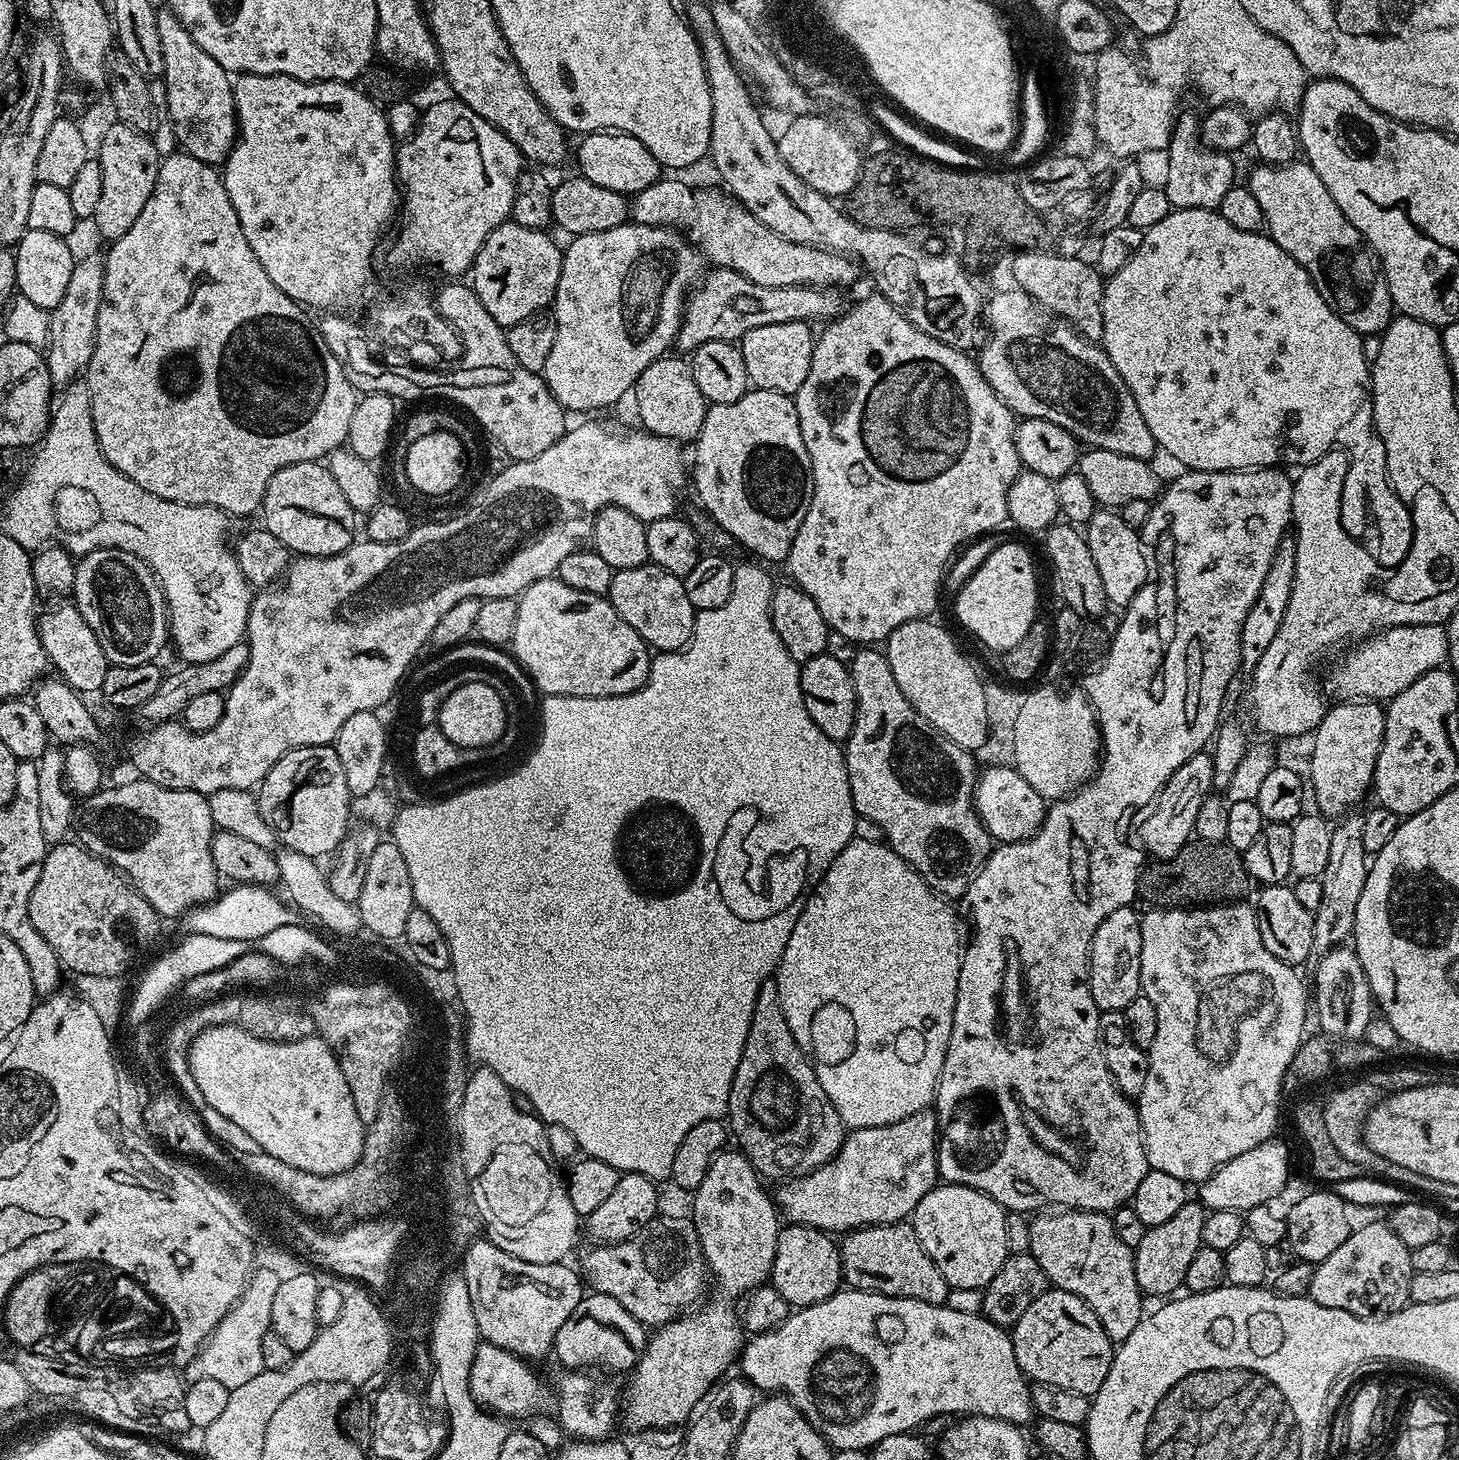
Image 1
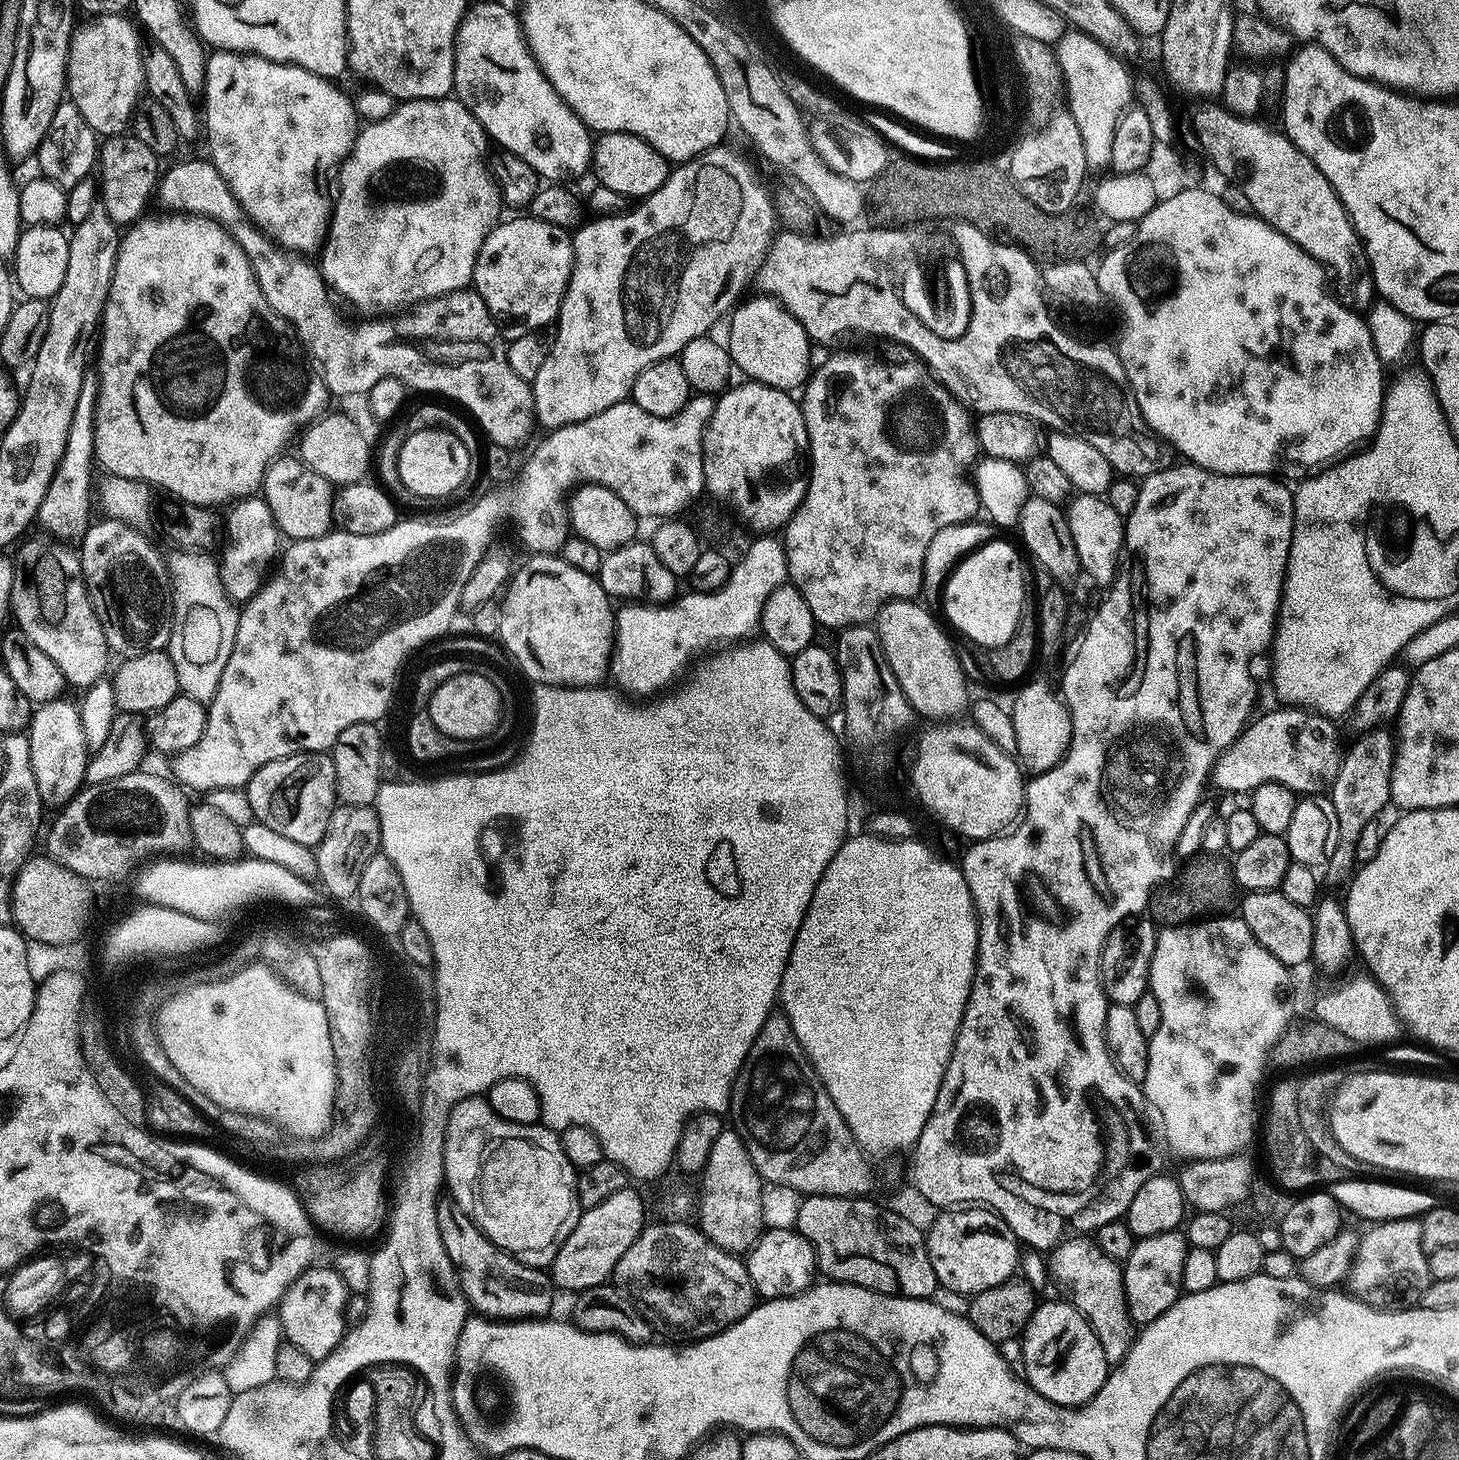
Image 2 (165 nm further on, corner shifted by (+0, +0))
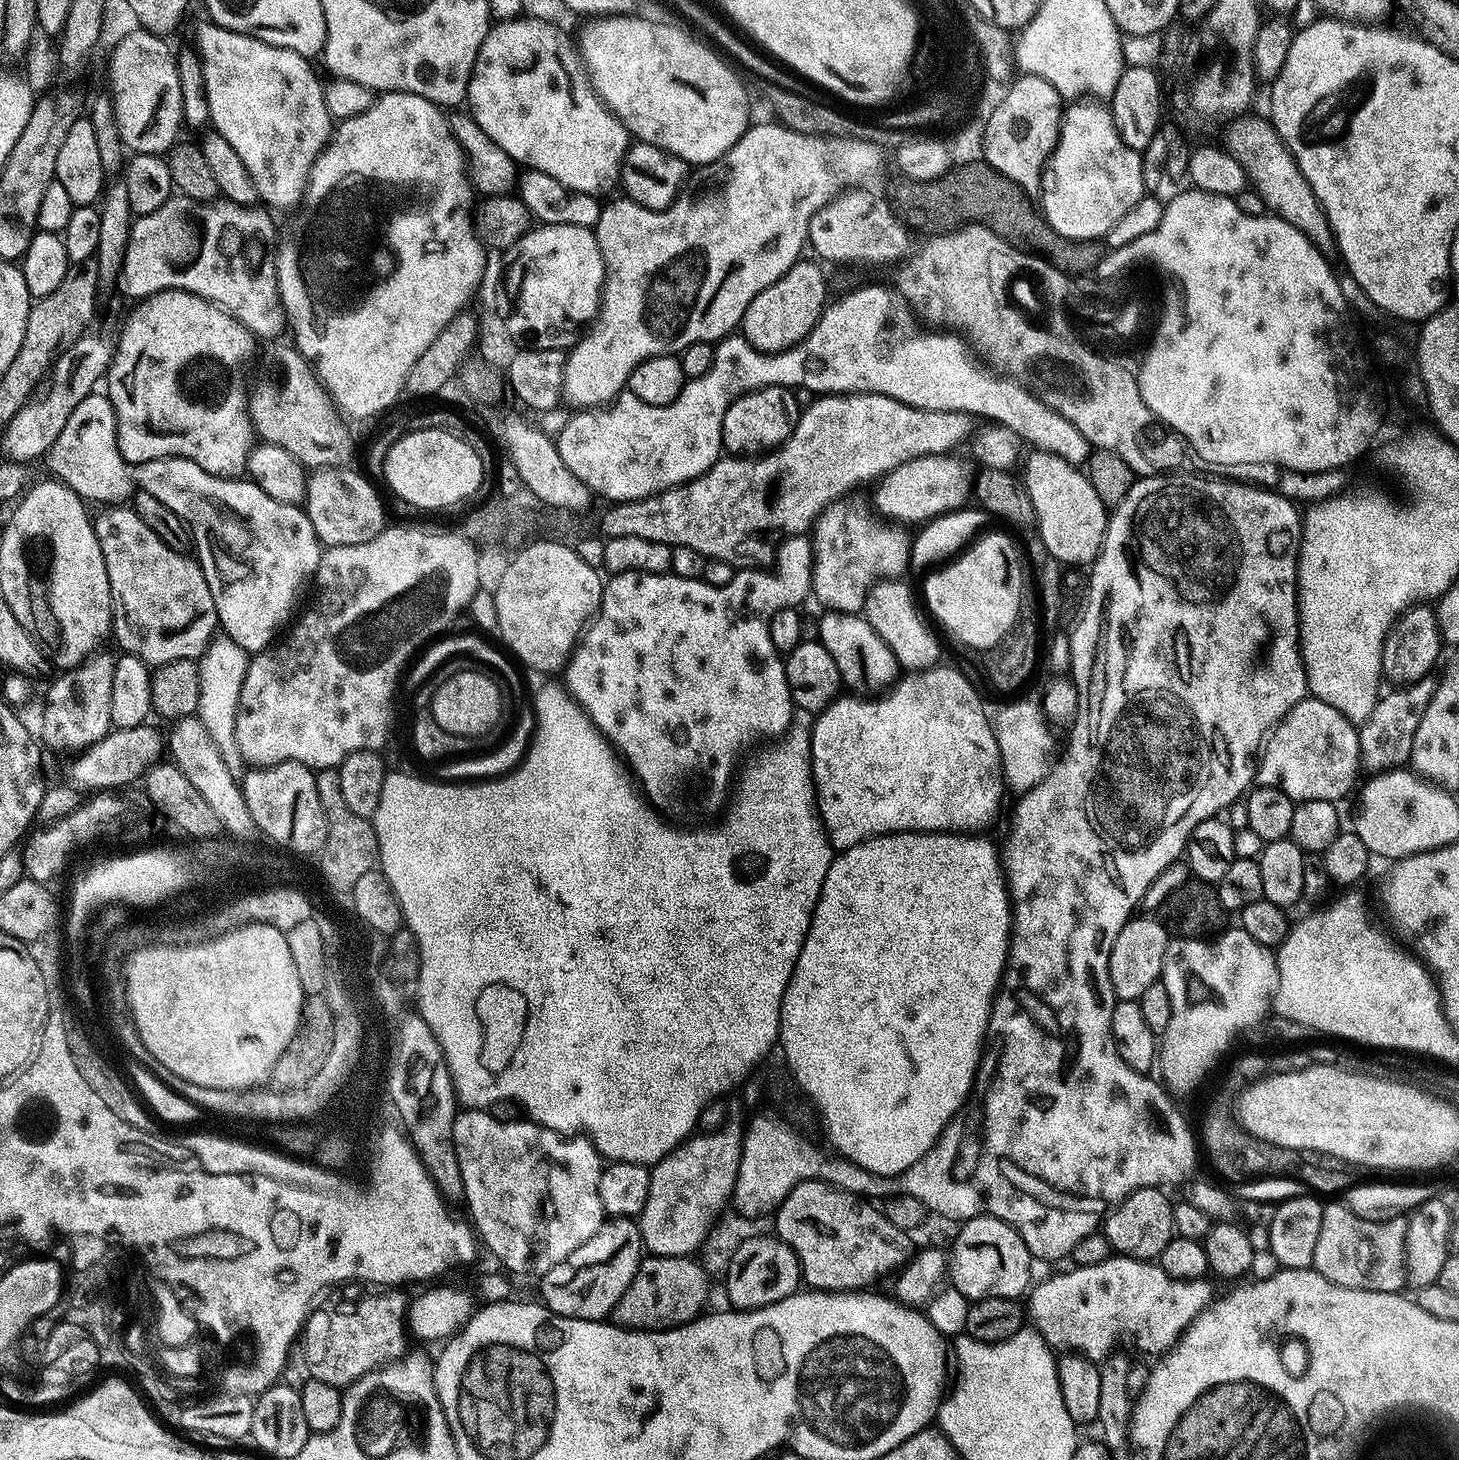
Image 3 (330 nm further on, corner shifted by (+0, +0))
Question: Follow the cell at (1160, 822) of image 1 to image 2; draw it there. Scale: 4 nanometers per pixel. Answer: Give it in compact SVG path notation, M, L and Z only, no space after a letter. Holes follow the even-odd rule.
M1280 706L1278 710L1268 712L1253 719L1243 734L1219 757L1213 765L1213 779L1220 780L1222 789L1228 792L1251 793L1260 785L1280 784L1299 795L1321 795L1331 789L1333 782L1340 773L1343 760L1343 749L1340 738L1329 717L1299 706Z

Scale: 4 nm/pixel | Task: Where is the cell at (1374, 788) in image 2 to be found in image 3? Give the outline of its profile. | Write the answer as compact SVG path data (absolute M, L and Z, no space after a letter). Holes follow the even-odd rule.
M1431 679L1419 680L1417 684L1409 684L1392 690L1392 693L1381 695L1377 699L1370 718L1359 725L1360 764L1368 774L1390 772L1403 769L1411 761L1414 734L1418 730L1418 722L1422 722L1422 714L1430 702L1436 689Z

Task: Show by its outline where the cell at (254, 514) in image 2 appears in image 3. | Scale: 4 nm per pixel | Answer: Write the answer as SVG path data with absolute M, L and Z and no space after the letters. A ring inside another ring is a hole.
M160 456L158 459L151 460L145 464L135 465L131 471L135 487L139 489L139 491L158 498L158 502L162 502L162 506L166 506L179 520L184 521L190 533L191 543L196 543L194 556L199 563L202 574L206 578L206 586L210 586L210 598L214 598L216 619L219 627L222 629L223 635L229 636L234 642L238 642L238 646L242 646L245 652L249 654L258 653L269 647L269 645L273 643L277 633L285 627L284 619L286 619L288 615L290 615L289 617L293 615L292 607L296 604L296 595L299 594L300 587L304 584L304 579L307 577L309 579L315 573L316 566L320 561L322 546L316 536L316 531L313 530L313 524L308 518L307 511L305 511L303 507L295 504L278 502L274 498L270 498L270 494L266 494L266 490L262 490L258 485L252 483L251 479L212 476L206 470L202 470L202 466L198 466L194 462L190 462L181 456Z

